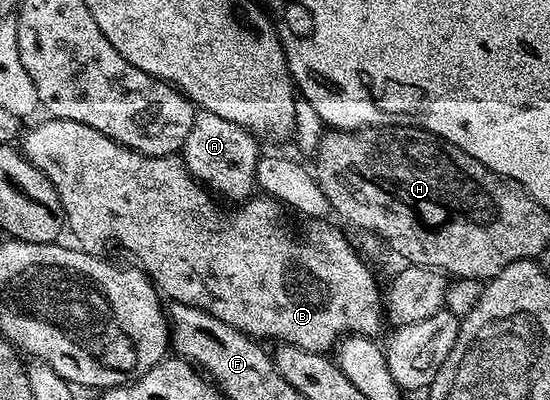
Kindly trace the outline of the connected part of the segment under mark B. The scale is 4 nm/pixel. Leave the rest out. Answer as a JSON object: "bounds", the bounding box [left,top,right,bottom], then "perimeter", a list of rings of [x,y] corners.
{"bounds":[18,117,386,353],"perimeter":[[[44,117],[41,123],[36,123],[29,131],[27,128],[23,132],[18,147],[25,158],[53,183],[54,189],[57,190],[57,196],[60,198],[63,222],[66,224],[67,230],[72,230],[73,237],[77,239],[75,242],[78,244],[79,250],[100,253],[103,252],[104,243],[117,243],[122,250],[129,251],[141,263],[137,264],[142,268],[144,274],[156,284],[156,290],[165,300],[172,303],[185,303],[191,307],[202,309],[206,313],[218,317],[218,321],[226,321],[226,325],[234,325],[234,329],[244,331],[257,341],[277,339],[275,342],[280,345],[321,353],[331,352],[340,343],[342,337],[351,335],[376,337],[379,331],[386,327],[382,287],[376,284],[375,273],[360,260],[359,253],[348,244],[347,237],[336,227],[312,225],[305,239],[295,239],[290,232],[276,227],[276,222],[280,219],[280,207],[276,204],[279,202],[272,197],[249,198],[247,201],[233,206],[233,211],[226,215],[220,211],[220,207],[215,203],[216,199],[210,194],[208,187],[192,178],[179,154],[163,155],[162,157],[143,155],[134,149],[124,147],[121,143],[115,143],[110,137],[106,137],[106,133],[98,133],[98,129],[90,129],[90,125],[82,125],[82,121]]]}

